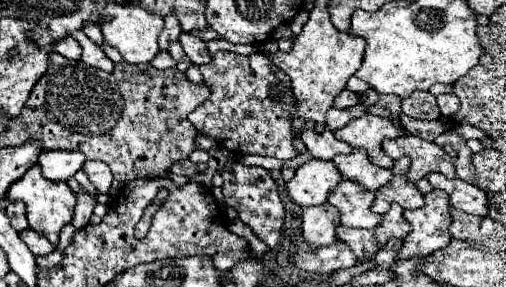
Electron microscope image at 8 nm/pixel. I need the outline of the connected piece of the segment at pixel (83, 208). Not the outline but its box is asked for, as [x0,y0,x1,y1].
[67,178,97,230]

